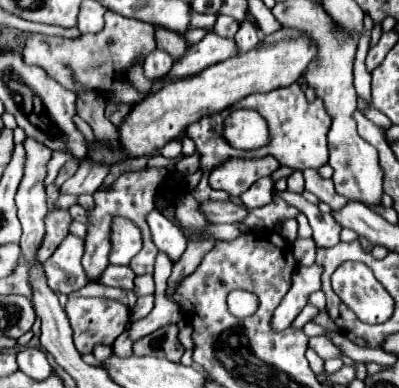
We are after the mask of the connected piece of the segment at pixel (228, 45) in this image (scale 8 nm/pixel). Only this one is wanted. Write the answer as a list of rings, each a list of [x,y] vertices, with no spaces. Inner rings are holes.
[[[210,32],[204,36],[204,40],[190,46],[188,54],[184,54],[184,58],[180,58],[180,62],[174,62],[172,72],[168,76],[164,76],[160,82],[168,80],[168,78],[194,76],[194,74],[202,72],[204,68],[218,64],[218,62],[232,58],[232,56],[236,56],[234,40],[232,38],[220,38],[218,34]]]

